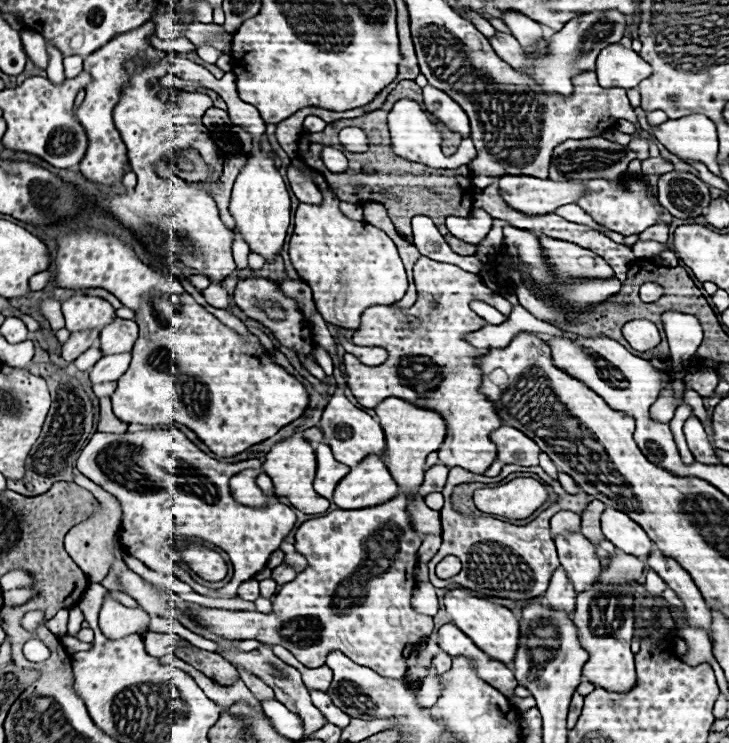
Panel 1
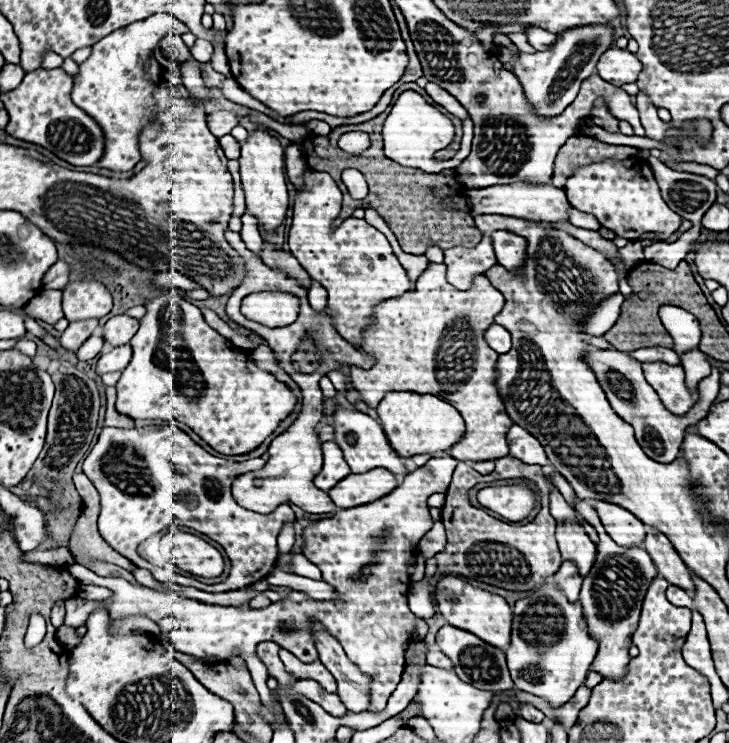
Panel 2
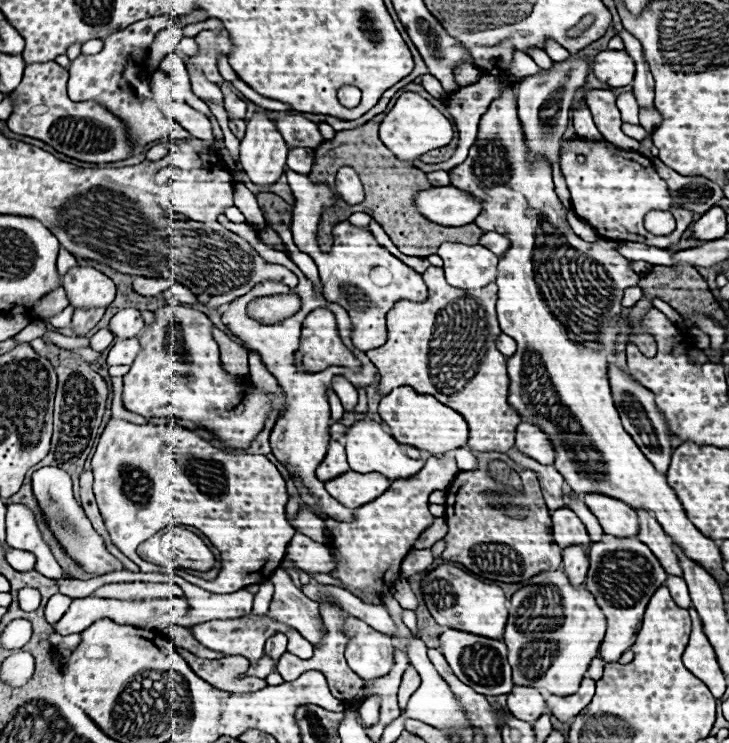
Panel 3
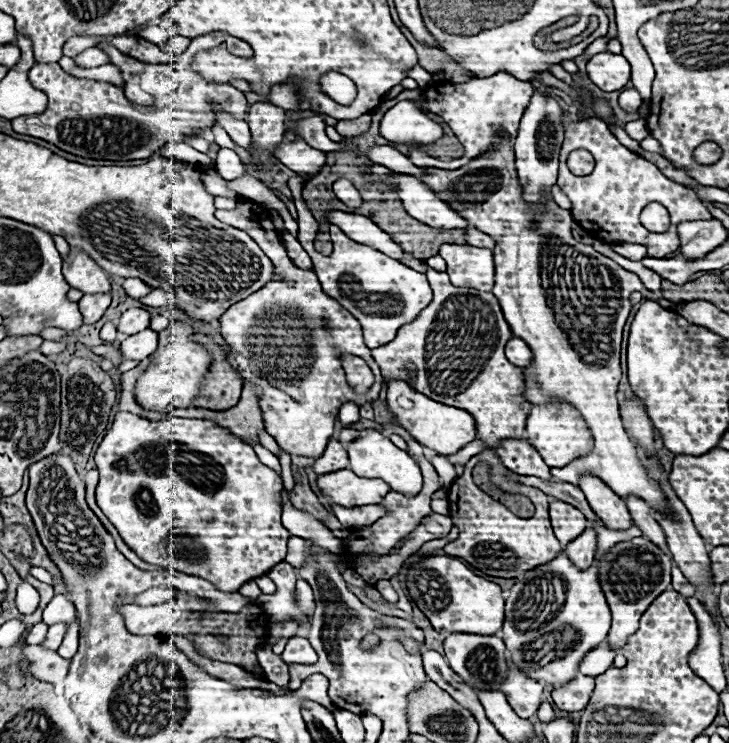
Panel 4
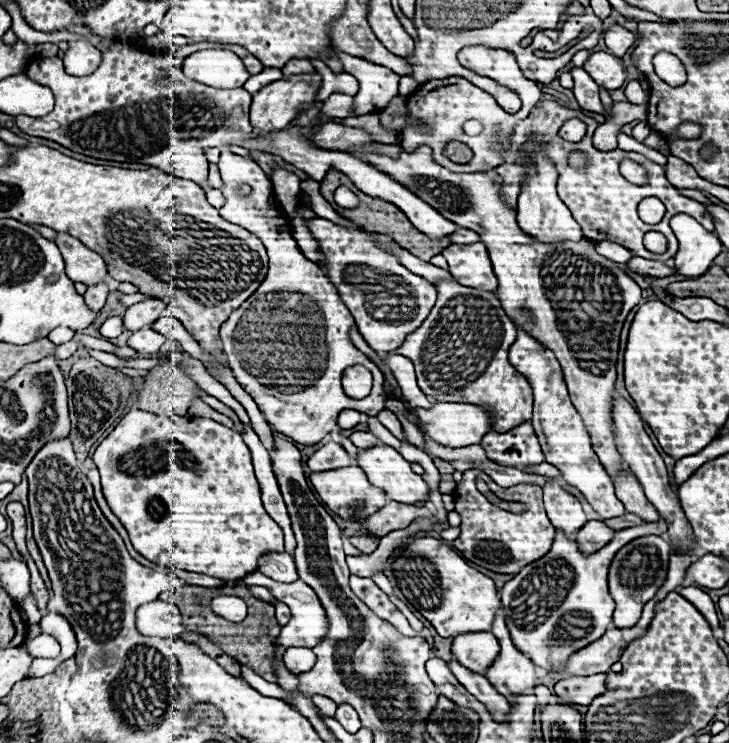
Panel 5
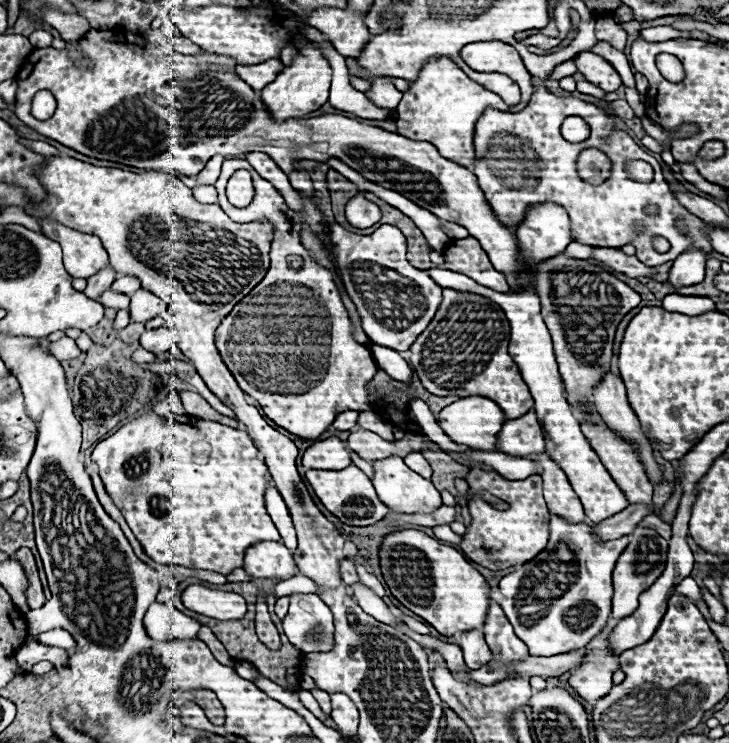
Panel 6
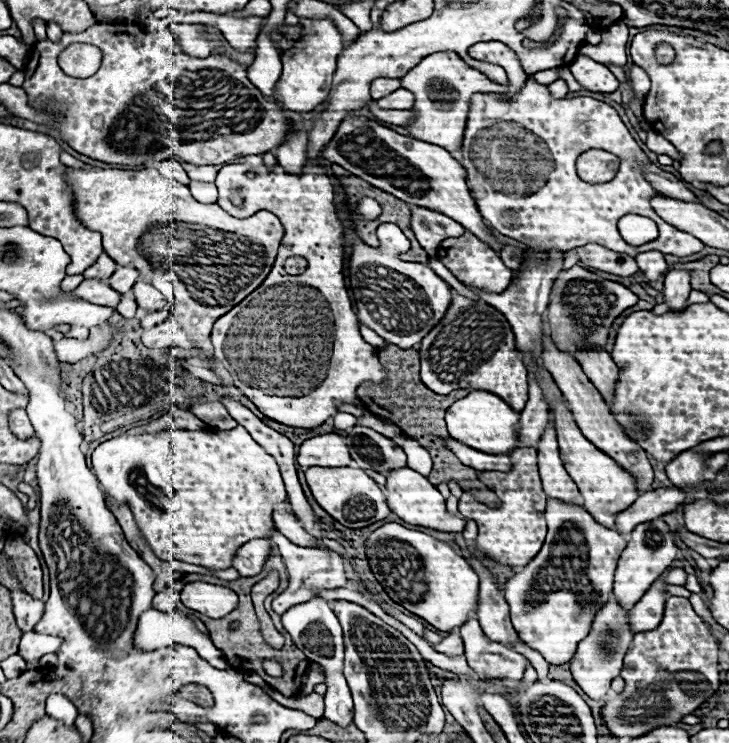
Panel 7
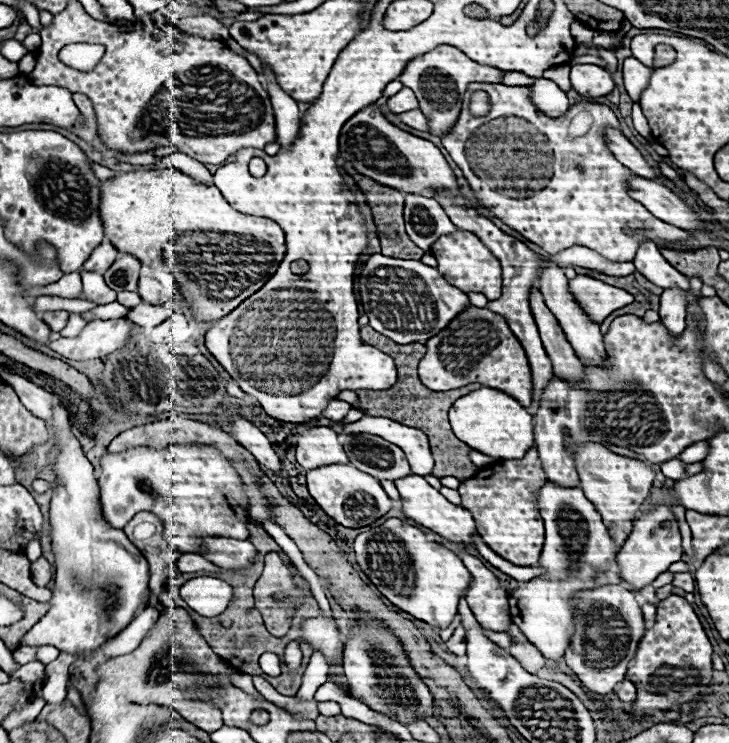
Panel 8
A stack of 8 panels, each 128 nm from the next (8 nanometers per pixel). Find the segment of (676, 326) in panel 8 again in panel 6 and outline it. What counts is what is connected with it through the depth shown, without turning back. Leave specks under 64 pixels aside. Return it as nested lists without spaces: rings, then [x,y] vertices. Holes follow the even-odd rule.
[[[690,248],[688,252],[680,254],[674,260],[674,266],[670,268],[670,284],[674,288],[700,284],[704,280],[706,260],[710,258],[710,252],[700,252],[698,248]]]

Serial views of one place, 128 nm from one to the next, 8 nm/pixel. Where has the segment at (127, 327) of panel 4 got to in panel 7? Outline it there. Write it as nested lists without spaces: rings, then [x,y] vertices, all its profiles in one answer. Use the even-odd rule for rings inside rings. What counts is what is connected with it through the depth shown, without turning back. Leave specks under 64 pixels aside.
[[[136,282],[134,284],[134,298],[138,308],[146,310],[146,312],[156,312],[168,306],[168,300],[162,296],[162,292],[158,292],[154,286],[146,284],[146,282]]]

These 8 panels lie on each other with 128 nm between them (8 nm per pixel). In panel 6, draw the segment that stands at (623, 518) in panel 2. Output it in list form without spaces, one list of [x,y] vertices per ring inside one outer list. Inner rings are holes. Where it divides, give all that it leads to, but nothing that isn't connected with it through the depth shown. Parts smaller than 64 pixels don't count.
[[[432,266],[426,272],[442,288],[456,288],[458,292],[474,292],[474,294],[486,296],[486,298],[494,300],[506,312],[506,318],[510,320],[510,326],[512,326],[512,338],[510,338],[510,348],[508,350],[510,350],[512,360],[520,368],[520,374],[522,374],[524,382],[530,388],[536,416],[538,416],[542,428],[544,428],[544,440],[546,440],[548,456],[564,470],[564,474],[568,476],[574,492],[582,500],[586,516],[594,524],[622,512],[628,506],[626,496],[616,486],[616,482],[612,480],[612,476],[608,474],[608,470],[604,468],[600,458],[596,456],[596,452],[590,448],[586,436],[580,430],[580,422],[574,418],[574,414],[572,414],[572,410],[566,402],[562,378],[560,378],[560,372],[558,372],[558,362],[556,362],[554,352],[552,352],[552,340],[550,340],[550,334],[548,334],[548,330],[544,326],[544,320],[542,320],[542,314],[540,314],[540,300],[538,300],[536,292],[532,290],[532,278],[528,274],[522,276],[524,290],[520,290],[518,294],[516,292],[514,294],[510,294],[510,292],[500,294],[500,292],[488,290],[488,288],[472,282],[464,274],[458,274],[458,272],[440,268],[440,266]]]

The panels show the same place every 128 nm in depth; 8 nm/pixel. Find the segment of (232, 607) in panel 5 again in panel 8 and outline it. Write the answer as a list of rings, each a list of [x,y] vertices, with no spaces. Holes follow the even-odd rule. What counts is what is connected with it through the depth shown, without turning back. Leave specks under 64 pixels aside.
[[[200,576],[180,587],[180,596],[192,610],[206,617],[218,616],[232,600],[232,586],[224,580]]]

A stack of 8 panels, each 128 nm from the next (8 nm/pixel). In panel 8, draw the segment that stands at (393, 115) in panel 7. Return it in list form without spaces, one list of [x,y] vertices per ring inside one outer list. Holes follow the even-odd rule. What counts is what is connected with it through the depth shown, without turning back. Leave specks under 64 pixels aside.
[[[412,110],[412,112],[402,112],[400,114],[400,120],[410,126],[410,128],[416,128],[416,130],[422,130],[422,132],[428,132],[428,124],[426,124],[426,118],[420,110]]]

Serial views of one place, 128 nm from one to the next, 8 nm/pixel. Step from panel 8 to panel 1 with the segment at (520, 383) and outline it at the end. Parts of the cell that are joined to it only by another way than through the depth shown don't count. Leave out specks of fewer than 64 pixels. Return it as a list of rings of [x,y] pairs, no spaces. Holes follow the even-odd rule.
[[[420,256],[414,262],[412,272],[418,286],[418,302],[412,308],[394,310],[390,306],[372,306],[362,314],[362,324],[354,330],[352,342],[364,348],[386,348],[388,360],[380,366],[364,366],[352,354],[344,354],[348,388],[364,408],[374,408],[388,396],[408,400],[420,408],[432,408],[446,420],[448,430],[438,448],[440,464],[484,474],[496,460],[496,446],[488,436],[502,426],[502,420],[494,412],[492,402],[478,392],[482,372],[474,362],[480,356],[480,350],[470,346],[464,340],[464,334],[482,328],[486,320],[472,312],[468,304],[472,300],[482,300],[506,316],[510,316],[514,306],[504,296],[494,296],[476,274],[454,264]]]

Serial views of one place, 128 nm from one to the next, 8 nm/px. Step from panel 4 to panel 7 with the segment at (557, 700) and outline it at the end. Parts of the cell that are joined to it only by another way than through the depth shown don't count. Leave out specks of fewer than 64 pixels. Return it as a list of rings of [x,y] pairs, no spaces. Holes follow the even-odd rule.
[[[612,596],[604,604],[604,608],[600,608],[600,612],[596,614],[590,634],[578,644],[578,650],[570,662],[572,676],[574,676],[576,684],[584,690],[586,696],[590,696],[592,700],[602,700],[606,696],[606,692],[610,690],[610,682],[616,676],[620,676],[622,660],[624,660],[624,654],[628,652],[630,644],[632,644],[632,630],[626,622],[626,612],[624,612],[624,608],[620,608],[620,604]]]

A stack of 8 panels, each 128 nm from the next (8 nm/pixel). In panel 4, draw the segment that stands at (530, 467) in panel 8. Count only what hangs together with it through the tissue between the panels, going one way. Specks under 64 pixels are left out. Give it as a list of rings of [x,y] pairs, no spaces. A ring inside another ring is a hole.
[[[484,450],[484,452],[480,452],[480,456],[472,456],[466,462],[464,474],[460,478],[456,478],[448,490],[450,518],[452,518],[454,526],[458,528],[458,538],[454,542],[446,544],[444,552],[448,556],[456,556],[456,558],[466,560],[476,570],[480,570],[488,576],[520,578],[524,572],[538,568],[540,564],[546,564],[548,560],[554,560],[562,552],[562,546],[556,540],[552,526],[550,526],[548,496],[534,486],[526,486],[526,484],[508,480],[506,472],[508,472],[508,468],[504,468],[498,462],[496,452],[492,452],[492,450]],[[478,462],[488,462],[492,466],[492,482],[500,490],[528,496],[536,506],[534,516],[532,518],[518,518],[506,506],[502,506],[500,502],[494,502],[486,492],[482,492],[472,480],[472,468]],[[484,542],[496,542],[496,544],[484,544]]]

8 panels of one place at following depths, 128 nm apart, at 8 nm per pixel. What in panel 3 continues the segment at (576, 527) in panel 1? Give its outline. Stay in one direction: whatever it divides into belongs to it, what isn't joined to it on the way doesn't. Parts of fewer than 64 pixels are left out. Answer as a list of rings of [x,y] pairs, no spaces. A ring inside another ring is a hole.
[[[510,448],[506,454],[508,454],[510,458],[514,458],[520,466],[536,472],[536,476],[538,476],[538,480],[540,480],[540,486],[542,486],[542,494],[544,494],[546,506],[548,506],[550,512],[554,512],[556,508],[564,508],[564,500],[562,500],[562,484],[564,484],[564,478],[560,476],[560,472],[556,472],[552,466],[538,464],[536,460],[520,454],[520,452],[514,450],[514,448]]]

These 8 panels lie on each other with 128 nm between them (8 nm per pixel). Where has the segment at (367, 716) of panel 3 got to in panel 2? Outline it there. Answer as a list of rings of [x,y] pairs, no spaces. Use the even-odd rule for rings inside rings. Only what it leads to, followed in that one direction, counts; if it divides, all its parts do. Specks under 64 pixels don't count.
[[[450,456],[432,458],[406,474],[402,484],[388,496],[364,506],[340,510],[332,518],[312,522],[304,528],[302,554],[320,568],[322,580],[336,590],[338,596],[334,600],[312,600],[298,590],[292,590],[284,600],[260,610],[240,610],[236,606],[188,600],[178,618],[180,628],[172,632],[172,636],[162,634],[162,638],[168,640],[176,652],[196,658],[244,658],[262,704],[274,706],[276,698],[268,690],[266,667],[257,661],[256,644],[272,640],[296,654],[298,660],[310,664],[318,660],[310,622],[318,622],[342,644],[348,658],[358,664],[362,672],[372,676],[370,710],[384,710],[386,700],[396,690],[404,672],[404,642],[410,642],[416,630],[418,616],[408,610],[408,566],[418,542],[432,528],[426,500],[434,493],[447,492],[456,464],[458,462]]]

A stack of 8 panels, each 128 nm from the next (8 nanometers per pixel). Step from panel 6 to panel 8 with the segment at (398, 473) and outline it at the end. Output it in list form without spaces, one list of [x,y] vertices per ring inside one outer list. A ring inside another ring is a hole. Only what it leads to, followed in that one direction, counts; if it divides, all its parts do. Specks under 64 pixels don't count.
[[[410,474],[406,478],[395,480],[396,488],[400,492],[400,500],[402,500],[402,512],[406,514],[406,518],[430,528],[432,532],[448,538],[450,542],[464,542],[464,544],[472,544],[472,534],[476,532],[476,524],[472,514],[462,508],[462,506],[454,506],[450,504],[436,488],[432,488],[422,476],[418,474]]]

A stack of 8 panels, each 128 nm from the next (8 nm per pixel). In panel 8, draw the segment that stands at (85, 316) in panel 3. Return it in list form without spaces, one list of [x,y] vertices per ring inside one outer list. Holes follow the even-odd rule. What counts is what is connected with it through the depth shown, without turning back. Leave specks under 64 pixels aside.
[[[102,242],[94,252],[92,252],[92,256],[84,262],[84,270],[88,270],[88,272],[100,272],[100,274],[104,274],[114,262],[116,262],[116,258],[118,258],[120,254],[118,254],[118,250],[110,244],[110,242]]]

